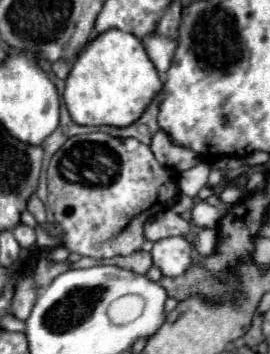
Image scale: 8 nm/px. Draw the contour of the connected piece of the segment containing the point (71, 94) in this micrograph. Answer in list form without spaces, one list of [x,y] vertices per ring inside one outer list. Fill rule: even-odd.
[[[110,29],[108,33],[100,33],[100,37],[92,39],[92,45],[88,49],[82,49],[76,63],[70,69],[70,75],[66,79],[66,91],[64,91],[64,103],[70,111],[70,117],[76,125],[90,125],[90,127],[128,127],[136,123],[146,107],[152,103],[152,99],[162,91],[162,81],[152,65],[142,41],[134,37],[132,33],[124,33],[118,29]]]

